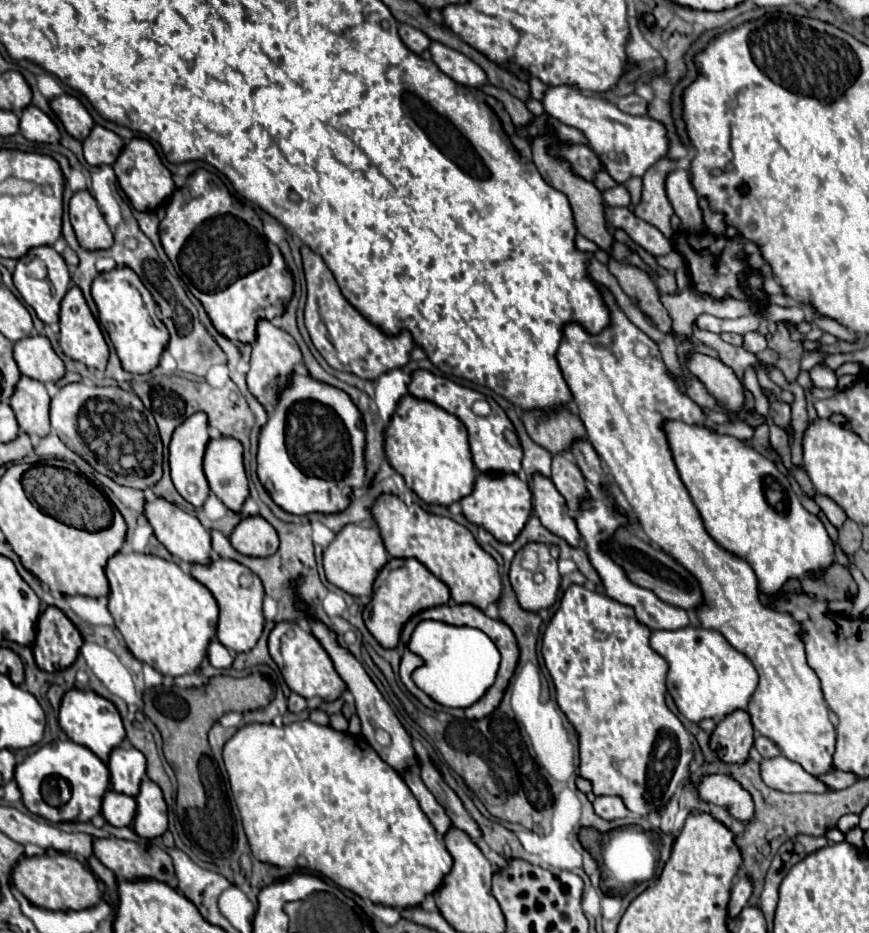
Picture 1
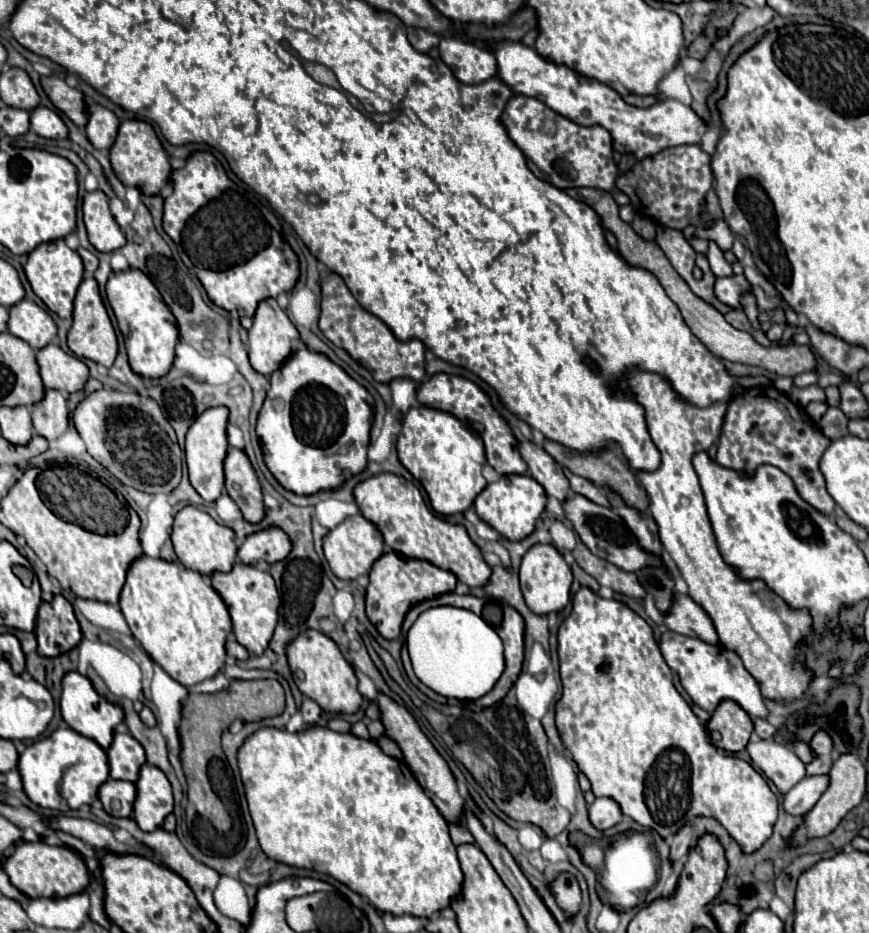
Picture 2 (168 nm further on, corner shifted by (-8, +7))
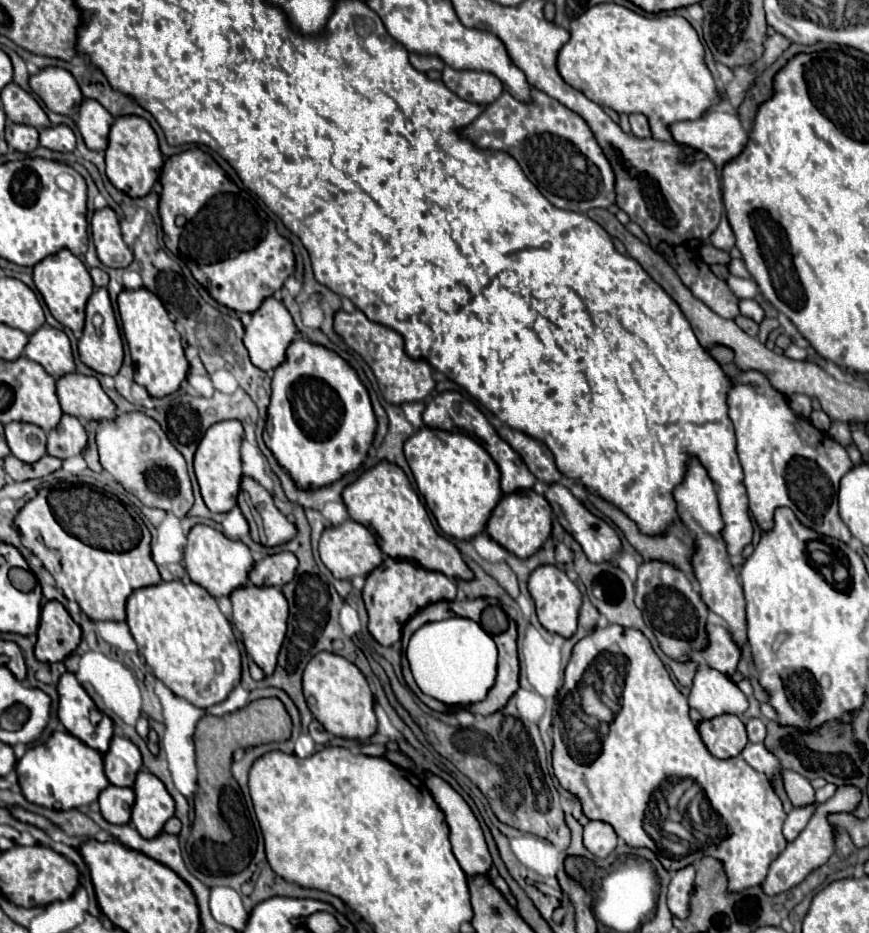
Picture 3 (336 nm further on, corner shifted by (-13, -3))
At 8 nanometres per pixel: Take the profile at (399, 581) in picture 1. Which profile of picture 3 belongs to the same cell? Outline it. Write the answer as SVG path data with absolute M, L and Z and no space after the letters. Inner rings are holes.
M386 557L380 567L376 567L364 585L364 603L370 615L368 631L380 645L394 645L402 637L404 623L422 607L438 601L452 601L456 597L456 583L442 573L426 571L410 561L396 561Z

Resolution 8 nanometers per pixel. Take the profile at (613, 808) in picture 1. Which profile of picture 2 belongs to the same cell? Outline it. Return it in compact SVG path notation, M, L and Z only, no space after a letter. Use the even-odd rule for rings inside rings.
M601 797L601 799L595 799L593 805L589 805L589 821L599 831L615 827L621 819L623 819L623 813L613 799Z

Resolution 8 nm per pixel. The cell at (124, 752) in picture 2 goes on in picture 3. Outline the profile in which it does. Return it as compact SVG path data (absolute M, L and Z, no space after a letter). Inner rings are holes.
M114 737L108 753L104 755L104 771L112 785L134 787L136 773L142 767L142 755L130 739Z

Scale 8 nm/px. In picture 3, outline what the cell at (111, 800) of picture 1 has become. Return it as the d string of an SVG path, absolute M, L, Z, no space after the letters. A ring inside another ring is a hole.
M108 785L100 793L100 797L98 797L102 817L108 823L114 823L114 825L126 825L126 823L130 823L134 801L136 801L136 795L134 795L132 789L114 787L114 785Z

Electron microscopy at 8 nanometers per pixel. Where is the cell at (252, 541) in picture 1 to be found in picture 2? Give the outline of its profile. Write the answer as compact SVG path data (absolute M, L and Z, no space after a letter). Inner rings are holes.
M273 527L259 533L253 533L245 539L245 543L239 547L239 559L245 565L259 565L267 563L273 565L277 561L283 561L291 551L289 537Z

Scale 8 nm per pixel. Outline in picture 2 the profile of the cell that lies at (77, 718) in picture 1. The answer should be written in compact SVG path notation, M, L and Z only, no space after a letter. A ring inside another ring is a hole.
M69 671L63 677L63 693L61 693L61 715L65 719L65 723L75 729L77 733L97 741L103 749L109 749L111 741L113 741L113 731L115 727L123 721L123 711L119 705L113 705L109 701L105 701L91 685L91 681L83 675L79 675L77 671Z

